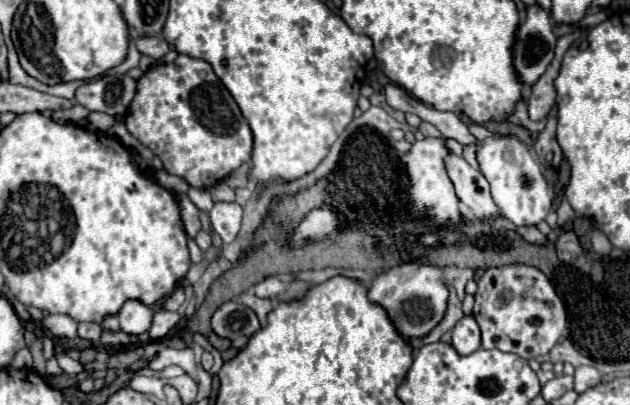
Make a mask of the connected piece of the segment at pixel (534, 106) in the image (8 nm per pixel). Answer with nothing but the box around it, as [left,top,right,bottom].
[528,36,572,120]

